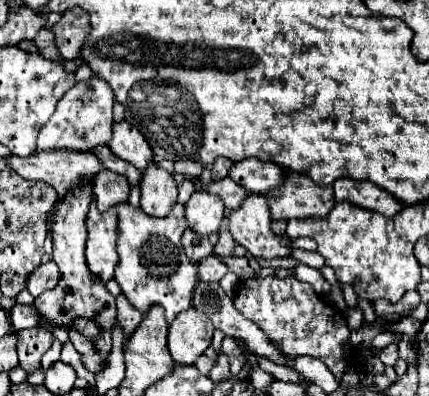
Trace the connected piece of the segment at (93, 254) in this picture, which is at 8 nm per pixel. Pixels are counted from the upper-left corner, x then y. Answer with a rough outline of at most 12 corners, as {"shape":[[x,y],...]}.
{"shape":[[92,200],[86,264],[102,282],[114,278],[118,214]]}

